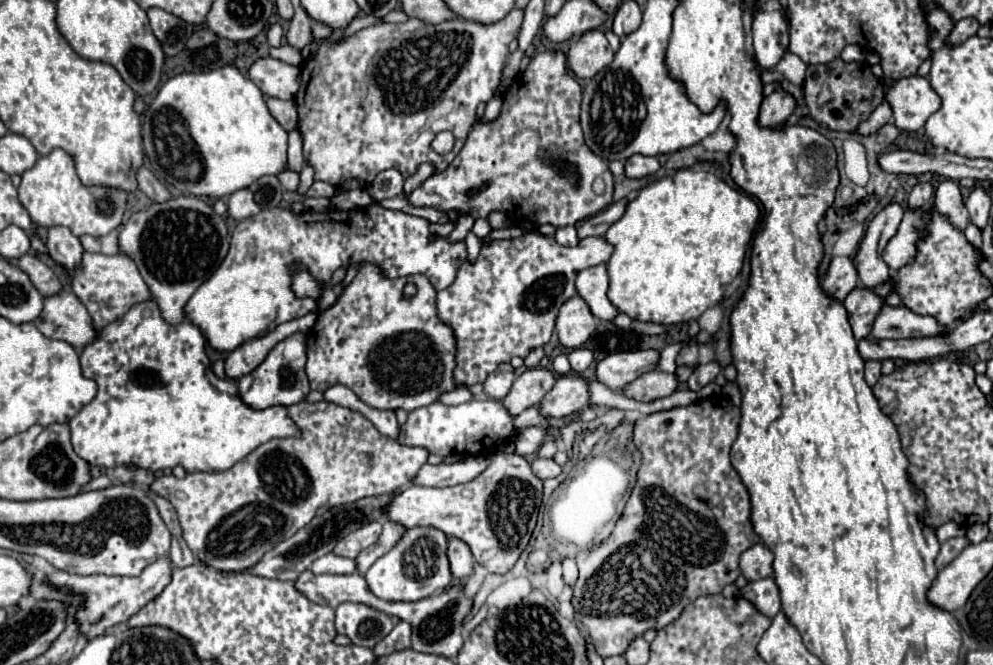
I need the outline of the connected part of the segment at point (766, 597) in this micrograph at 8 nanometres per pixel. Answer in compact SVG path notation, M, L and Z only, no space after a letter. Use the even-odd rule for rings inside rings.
M762 578L762 580L756 580L756 582L748 582L740 590L740 596L746 598L748 602L752 602L754 608L768 618L774 618L780 612L778 586L774 584L772 578Z

